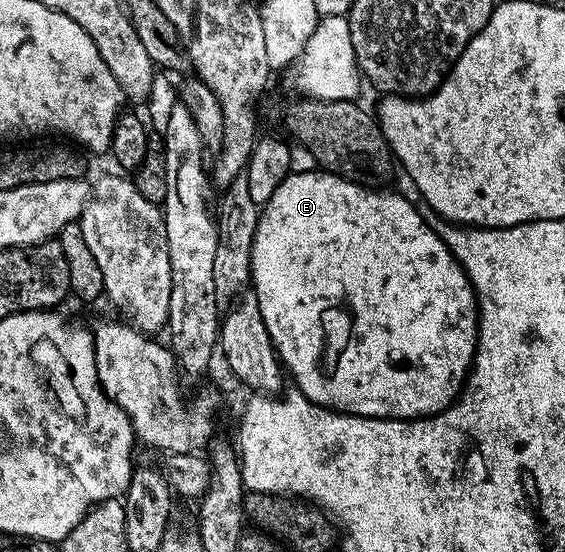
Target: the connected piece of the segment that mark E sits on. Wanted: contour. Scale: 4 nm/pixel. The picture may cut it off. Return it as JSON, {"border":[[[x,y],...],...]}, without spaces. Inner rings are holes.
{"border":[[[314,169],[303,170],[300,174],[292,172],[287,175],[287,179],[279,185],[277,192],[273,192],[273,196],[267,202],[262,203],[259,211],[257,232],[253,236],[250,285],[257,296],[257,304],[261,308],[261,316],[265,320],[265,328],[269,328],[269,336],[275,346],[275,353],[278,354],[280,363],[289,371],[289,378],[295,381],[292,382],[294,389],[300,390],[310,402],[316,402],[318,406],[327,406],[330,410],[337,410],[341,414],[356,414],[366,418],[401,418],[404,420],[429,418],[433,414],[439,414],[459,397],[467,381],[471,363],[475,360],[475,342],[479,338],[479,304],[475,301],[475,289],[471,287],[471,282],[468,280],[466,272],[463,271],[463,267],[451,255],[446,244],[439,239],[437,232],[433,232],[433,228],[429,228],[429,224],[425,224],[425,220],[419,215],[419,206],[416,203],[411,203],[409,199],[402,198],[399,194],[382,194],[379,190],[366,190],[365,187],[351,182],[355,180],[344,176],[342,173],[322,174],[324,172],[322,169]]]}

